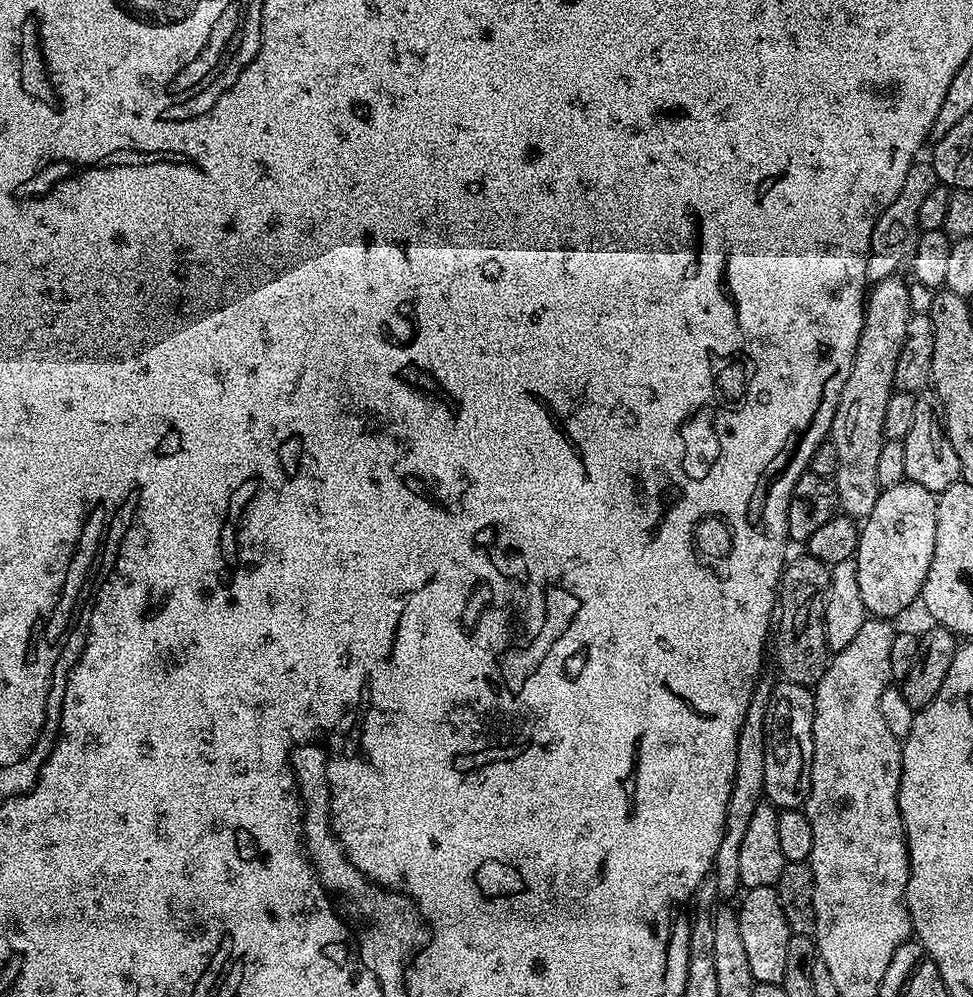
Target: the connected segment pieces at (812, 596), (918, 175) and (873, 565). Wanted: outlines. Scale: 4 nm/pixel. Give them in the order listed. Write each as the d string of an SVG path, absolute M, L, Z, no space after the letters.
M801 554L797 560L789 559L784 565L784 573L780 575L780 591L778 593L778 619L774 624L774 648L776 644L776 664L780 667L780 676L795 684L814 686L822 678L828 668L830 653L826 642L824 619L820 617L820 592L828 592L824 584L830 586L829 565L818 562L818 558Z
M912 163L906 179L902 182L902 190L898 190L898 198L894 198L894 202L890 202L890 206L886 206L886 210L882 210L882 214L876 220L874 234L870 238L870 254L868 255L869 281L877 282L897 275L901 271L899 268L903 264L905 267L906 261L911 257L916 245L916 237L921 233L918 226L920 203L925 200L926 194L930 194L930 190L938 187L936 171L932 163L920 163Z
M905 482L883 489L878 502L874 502L874 510L863 517L854 559L858 566L858 590L862 590L864 609L873 617L896 618L899 612L906 611L915 600L917 603L923 593L924 579L934 558L937 499L937 493L926 490L926 486Z

